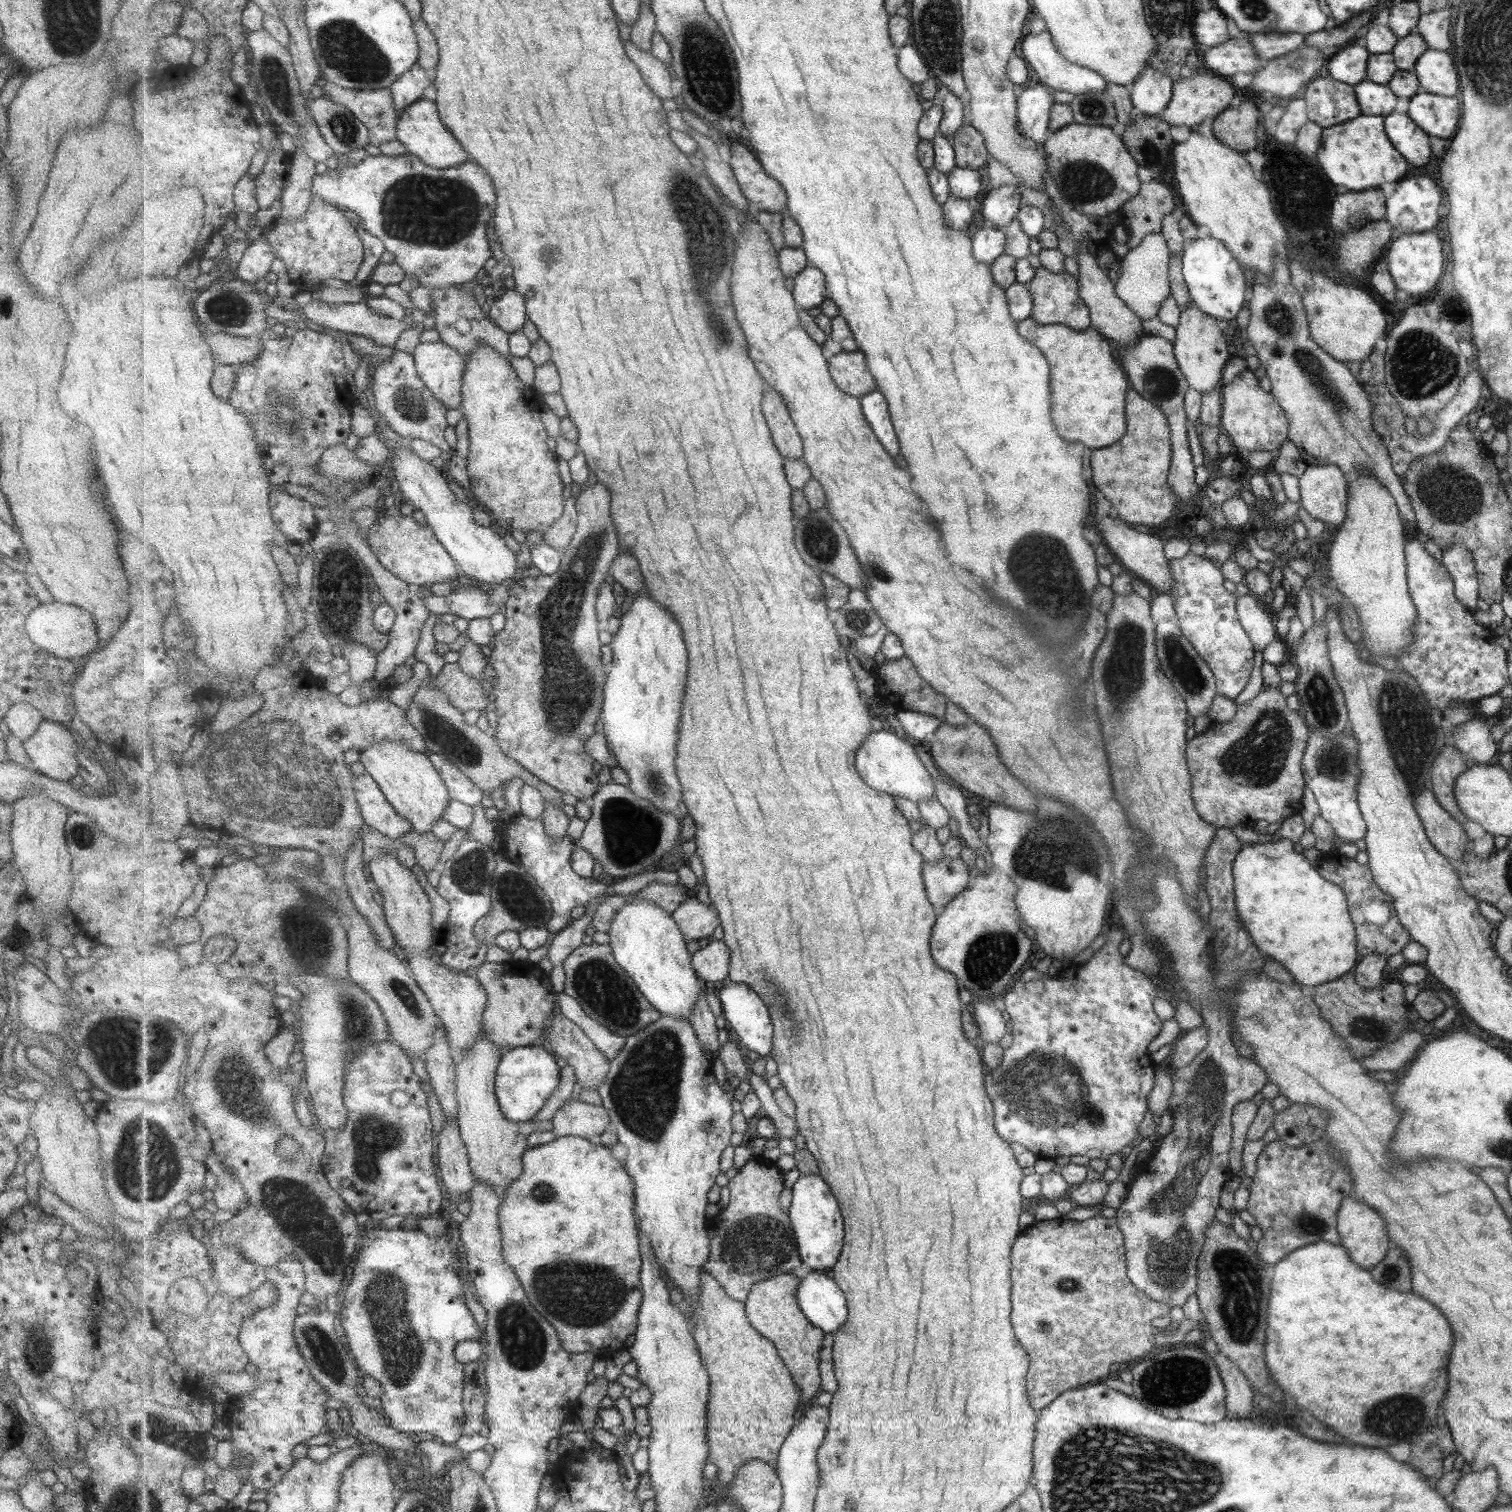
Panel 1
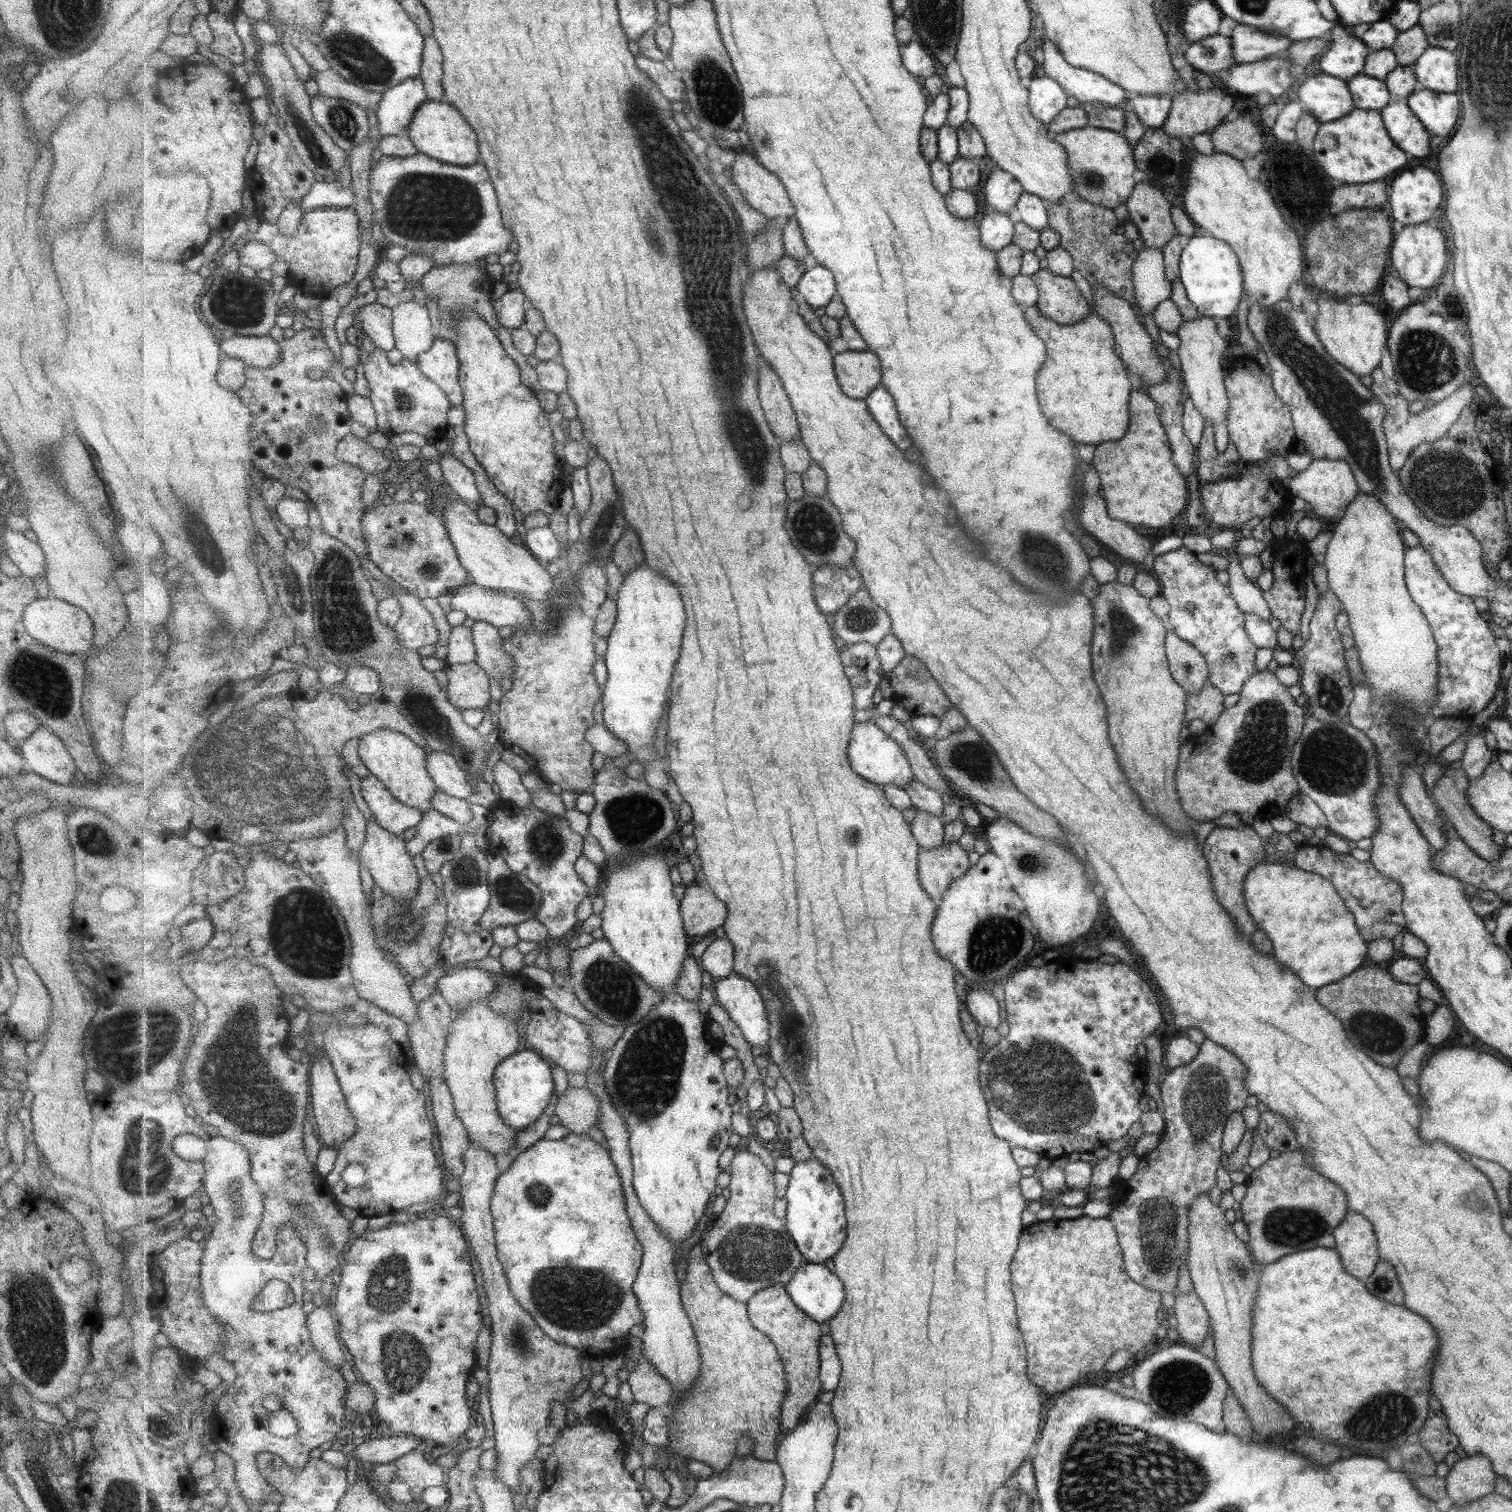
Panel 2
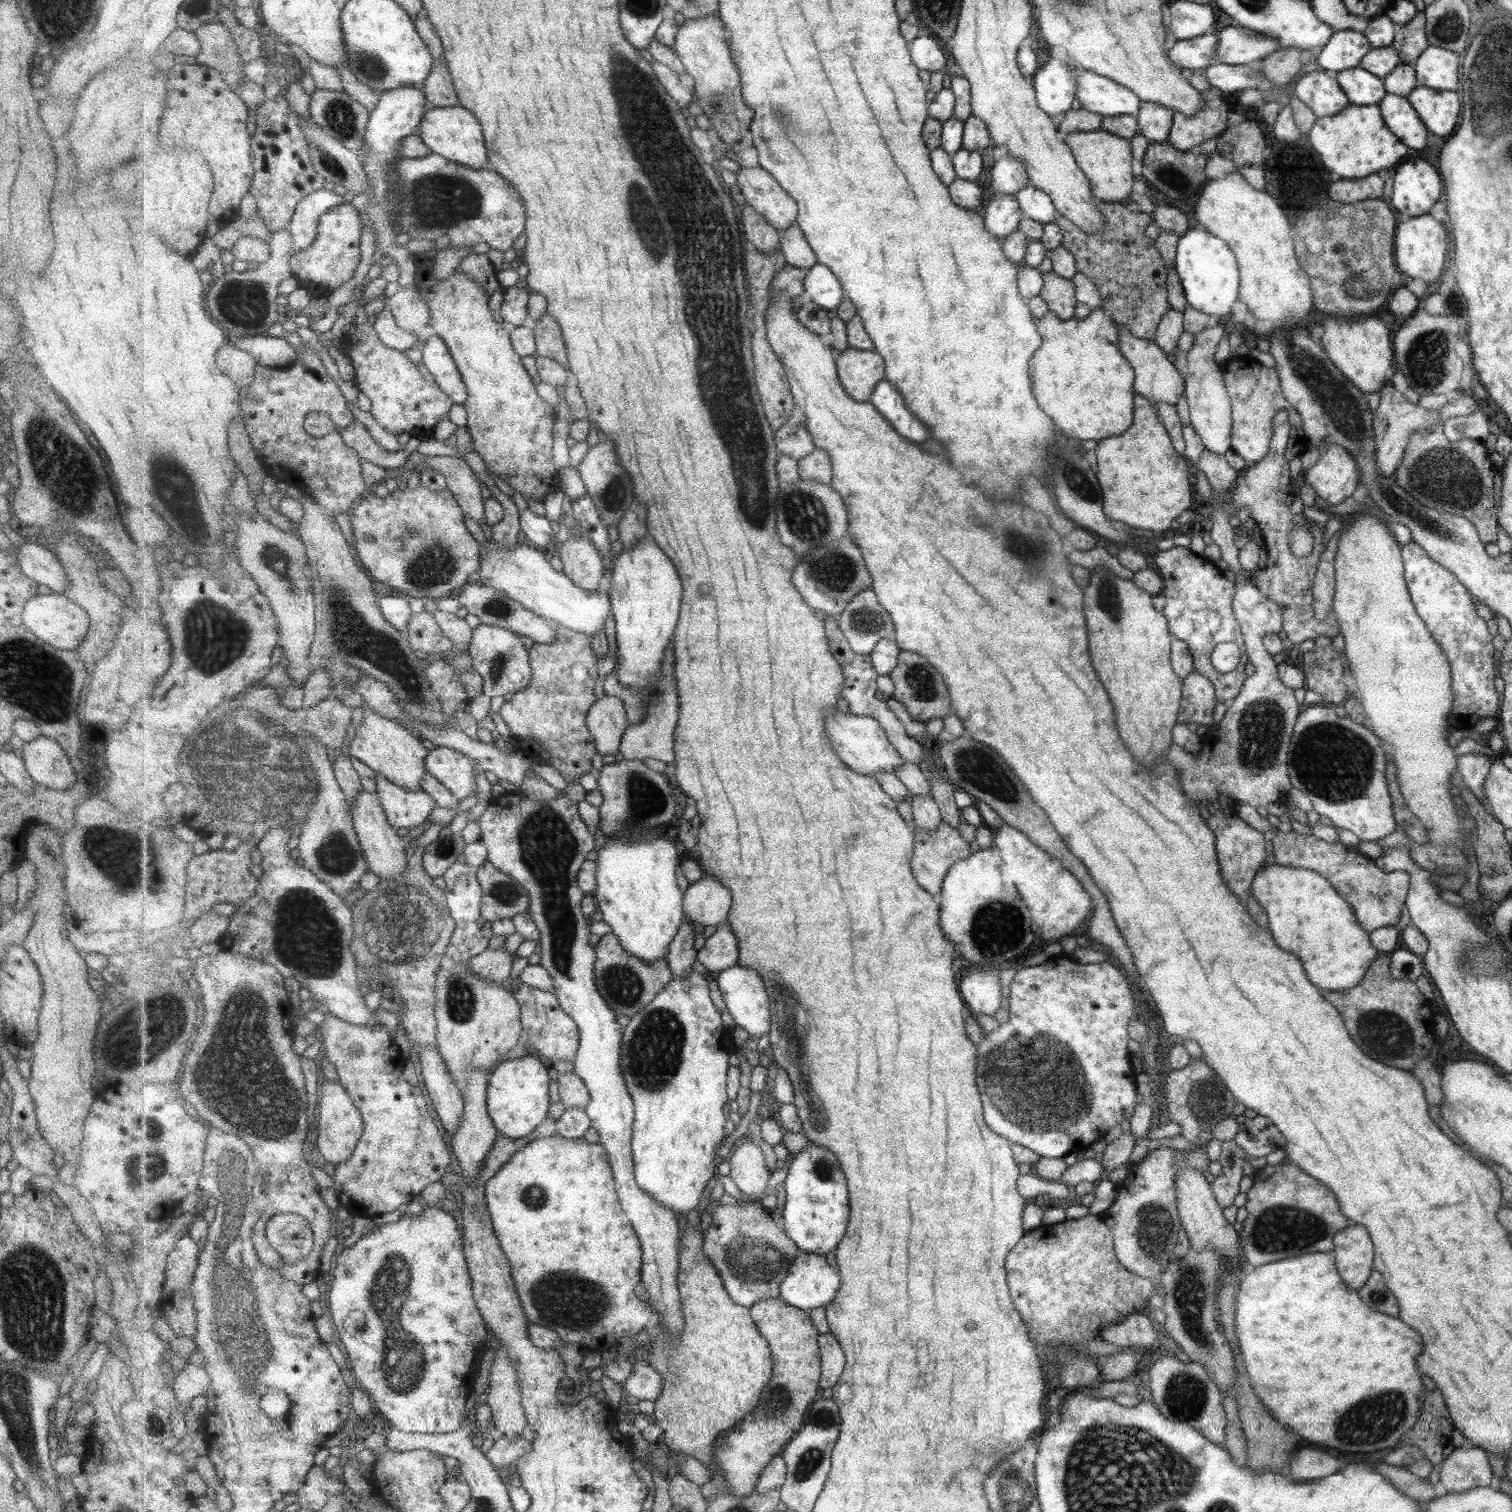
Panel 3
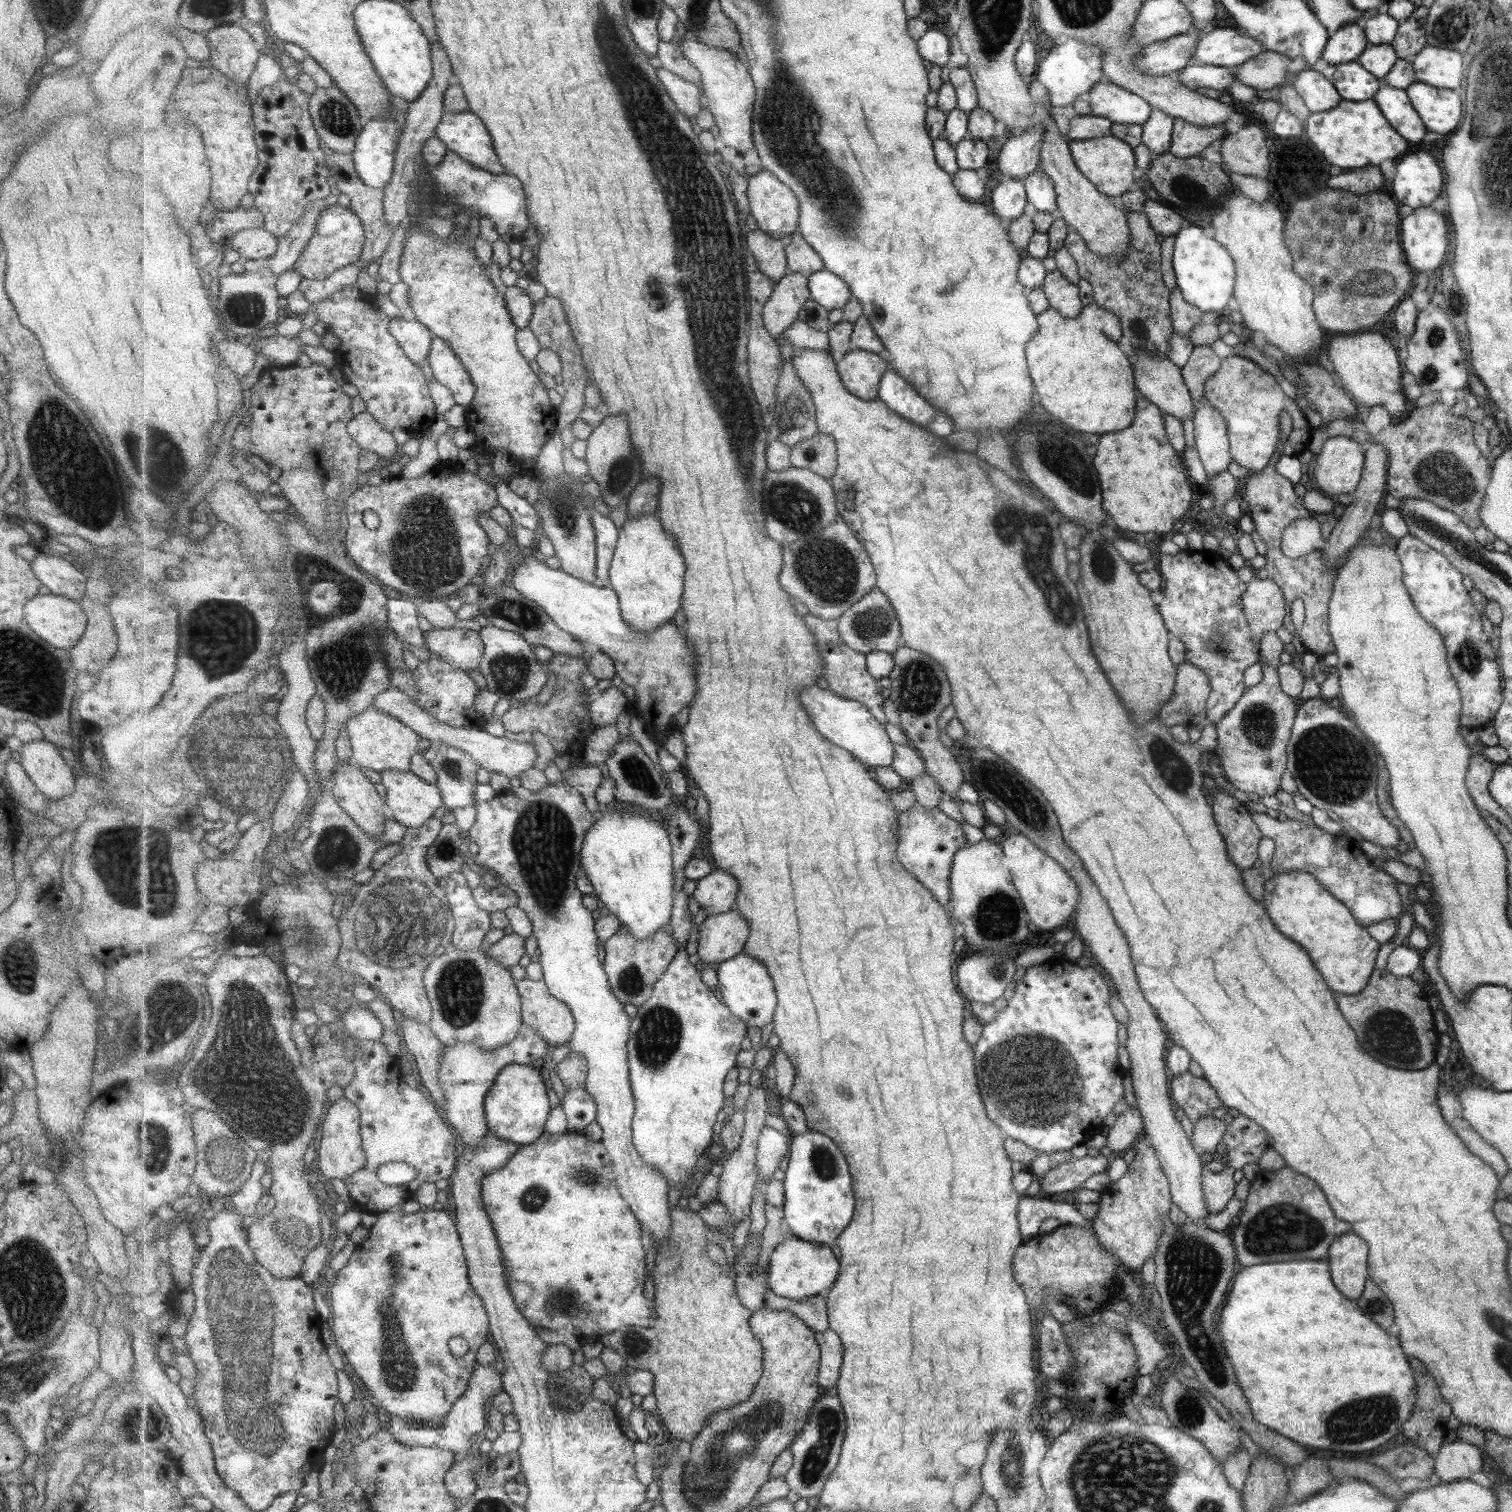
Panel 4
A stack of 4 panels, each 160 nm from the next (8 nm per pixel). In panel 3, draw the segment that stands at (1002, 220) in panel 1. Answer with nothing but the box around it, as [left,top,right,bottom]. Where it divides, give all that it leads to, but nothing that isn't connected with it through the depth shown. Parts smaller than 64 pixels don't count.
[990,155,1029,194]

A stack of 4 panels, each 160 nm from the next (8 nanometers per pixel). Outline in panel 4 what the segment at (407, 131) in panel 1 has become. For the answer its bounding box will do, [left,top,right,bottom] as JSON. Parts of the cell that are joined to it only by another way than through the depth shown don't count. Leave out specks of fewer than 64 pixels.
[436,111,507,175]

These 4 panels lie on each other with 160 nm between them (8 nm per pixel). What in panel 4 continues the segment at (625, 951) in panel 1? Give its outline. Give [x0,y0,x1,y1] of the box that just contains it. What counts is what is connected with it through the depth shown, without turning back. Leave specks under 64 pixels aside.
[582,812,675,940]

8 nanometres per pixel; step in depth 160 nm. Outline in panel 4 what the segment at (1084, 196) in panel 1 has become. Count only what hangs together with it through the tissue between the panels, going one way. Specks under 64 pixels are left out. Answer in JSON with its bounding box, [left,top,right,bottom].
[1069,135,1136,200]

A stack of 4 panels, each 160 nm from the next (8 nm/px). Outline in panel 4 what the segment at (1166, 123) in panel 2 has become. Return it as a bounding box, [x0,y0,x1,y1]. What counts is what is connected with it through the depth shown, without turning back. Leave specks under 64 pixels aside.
[1167,119,1224,159]

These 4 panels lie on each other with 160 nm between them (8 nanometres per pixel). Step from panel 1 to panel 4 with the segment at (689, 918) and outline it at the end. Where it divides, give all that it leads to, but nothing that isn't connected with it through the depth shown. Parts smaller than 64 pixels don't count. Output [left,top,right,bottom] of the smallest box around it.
[694,871,741,916]

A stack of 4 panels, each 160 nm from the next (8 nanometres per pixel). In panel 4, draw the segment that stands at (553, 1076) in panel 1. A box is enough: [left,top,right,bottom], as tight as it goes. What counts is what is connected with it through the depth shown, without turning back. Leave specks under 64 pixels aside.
[486,1063,551,1146]

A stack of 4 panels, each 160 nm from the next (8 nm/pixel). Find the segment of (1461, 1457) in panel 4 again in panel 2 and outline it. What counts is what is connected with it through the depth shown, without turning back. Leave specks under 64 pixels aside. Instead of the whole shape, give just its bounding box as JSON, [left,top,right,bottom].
[1444,1454,1496,1506]

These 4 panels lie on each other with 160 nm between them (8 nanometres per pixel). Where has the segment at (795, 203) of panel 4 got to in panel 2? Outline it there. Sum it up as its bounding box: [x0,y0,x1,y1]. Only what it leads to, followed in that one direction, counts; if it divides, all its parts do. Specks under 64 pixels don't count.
[731,152,796,219]

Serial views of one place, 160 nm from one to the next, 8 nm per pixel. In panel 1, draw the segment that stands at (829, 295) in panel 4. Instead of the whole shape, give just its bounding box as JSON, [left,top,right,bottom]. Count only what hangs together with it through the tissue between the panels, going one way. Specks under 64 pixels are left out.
[792,264,828,312]

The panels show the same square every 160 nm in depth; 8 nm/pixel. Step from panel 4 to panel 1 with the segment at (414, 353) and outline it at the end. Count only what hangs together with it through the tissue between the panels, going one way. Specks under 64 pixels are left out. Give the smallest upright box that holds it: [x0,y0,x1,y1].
[303,298,409,347]

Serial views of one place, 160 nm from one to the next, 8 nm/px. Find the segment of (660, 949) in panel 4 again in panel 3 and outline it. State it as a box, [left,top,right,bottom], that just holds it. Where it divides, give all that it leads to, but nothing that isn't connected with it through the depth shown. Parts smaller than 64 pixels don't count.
[594,932,675,1018]

